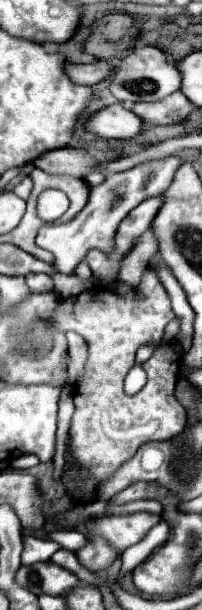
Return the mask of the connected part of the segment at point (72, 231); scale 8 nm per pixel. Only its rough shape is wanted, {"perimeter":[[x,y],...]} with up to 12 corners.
{"perimeter":[[170,155],[106,175],[66,223],[40,227],[52,269],[110,255],[120,221],[162,195],[184,163]]}

